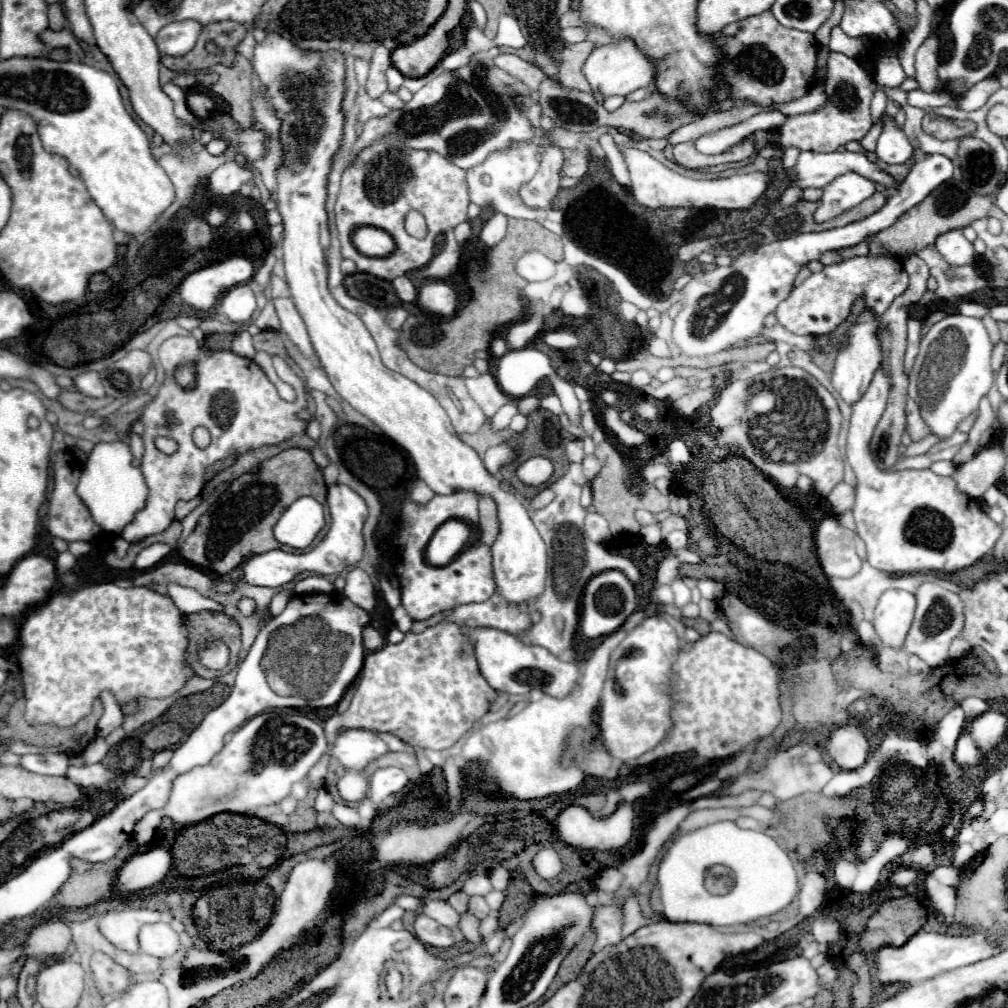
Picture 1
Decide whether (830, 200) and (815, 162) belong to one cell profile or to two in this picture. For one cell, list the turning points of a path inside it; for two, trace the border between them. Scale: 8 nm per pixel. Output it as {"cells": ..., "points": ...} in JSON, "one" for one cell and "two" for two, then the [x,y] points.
{"cells":"two","points":[[820,188],[828,185],[834,178],[840,177],[840,174],[845,174],[849,171],[857,172],[875,183]]}

